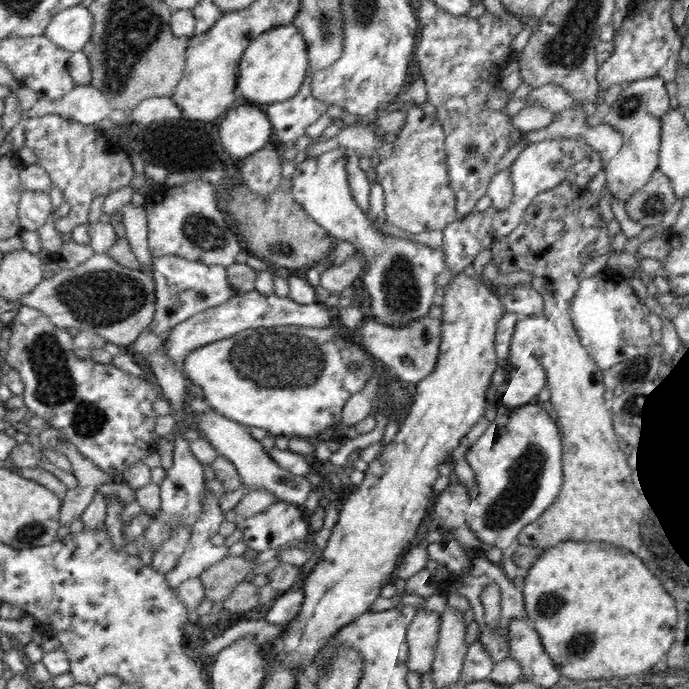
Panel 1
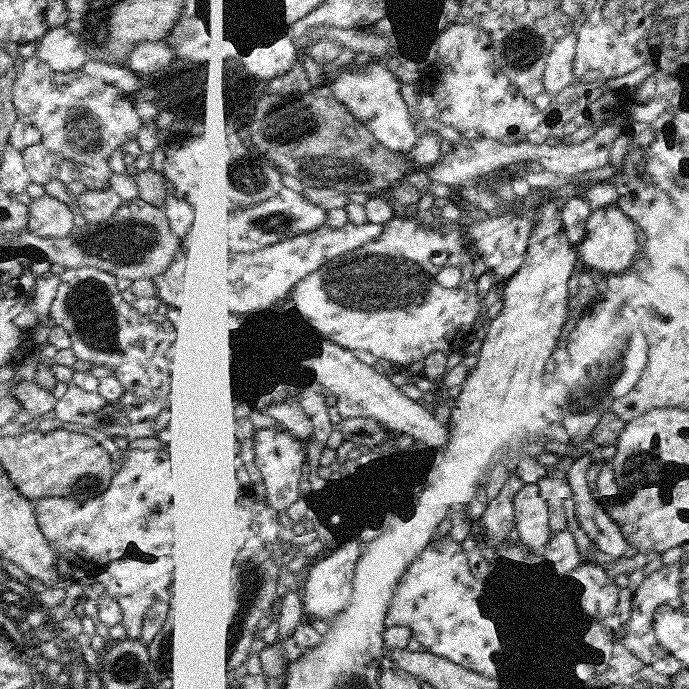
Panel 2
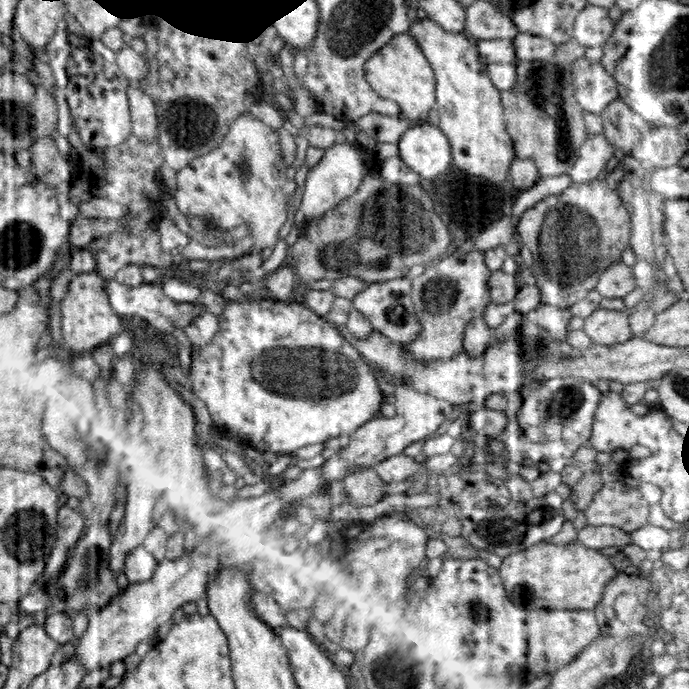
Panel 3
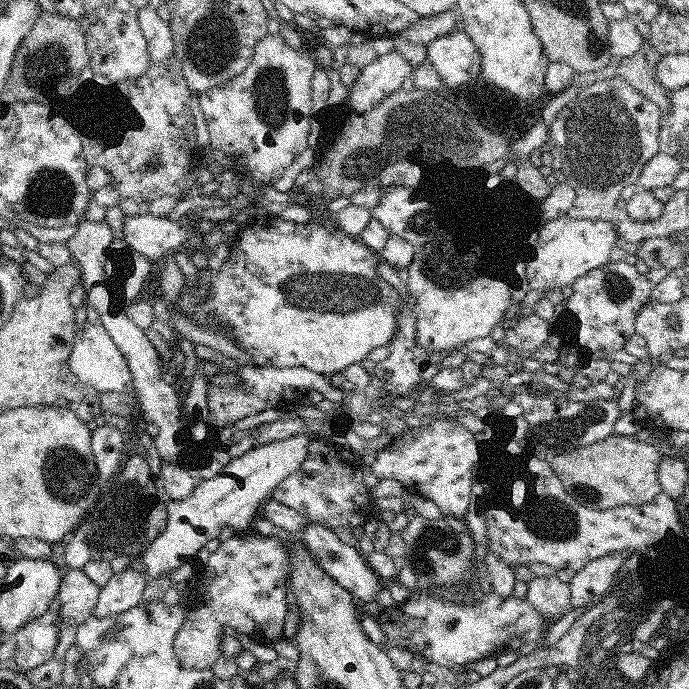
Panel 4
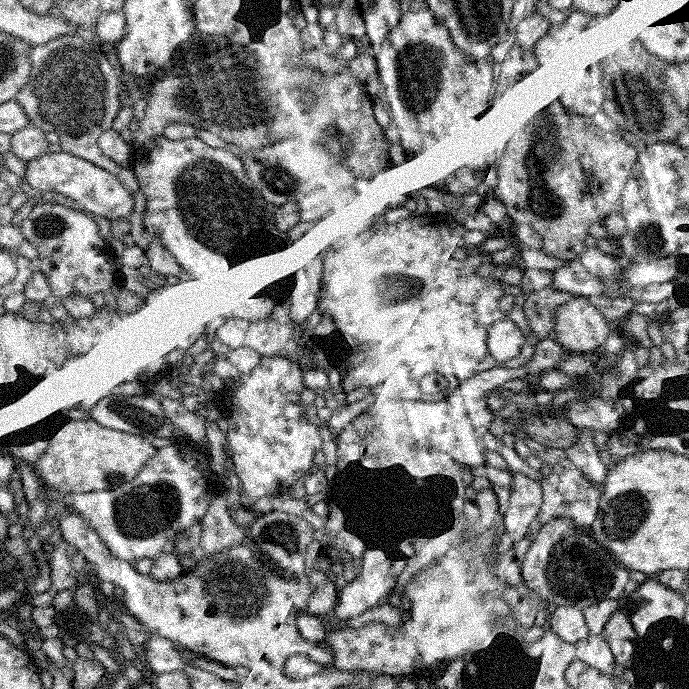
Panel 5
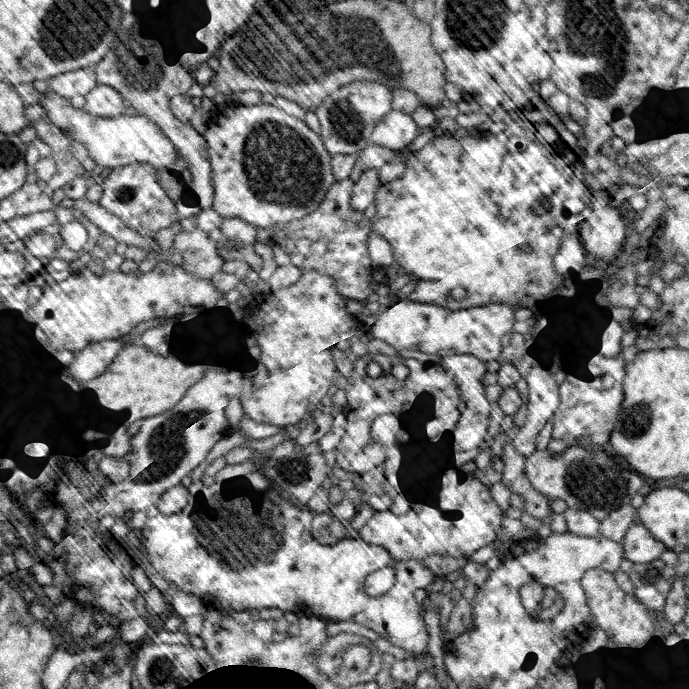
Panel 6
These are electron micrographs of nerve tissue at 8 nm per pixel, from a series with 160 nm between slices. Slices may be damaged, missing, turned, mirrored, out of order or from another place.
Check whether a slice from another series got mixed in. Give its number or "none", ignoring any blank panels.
none

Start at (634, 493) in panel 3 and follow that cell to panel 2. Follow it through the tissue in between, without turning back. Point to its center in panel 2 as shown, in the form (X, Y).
(39, 402)

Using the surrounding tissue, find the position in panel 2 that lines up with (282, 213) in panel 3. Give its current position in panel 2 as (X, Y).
(424, 125)

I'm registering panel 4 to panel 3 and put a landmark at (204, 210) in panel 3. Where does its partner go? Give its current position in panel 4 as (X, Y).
(234, 142)

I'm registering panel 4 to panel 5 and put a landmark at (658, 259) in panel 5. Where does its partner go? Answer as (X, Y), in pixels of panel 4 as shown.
(41, 214)

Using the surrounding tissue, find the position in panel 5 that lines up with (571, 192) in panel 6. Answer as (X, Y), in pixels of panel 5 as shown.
(523, 309)

